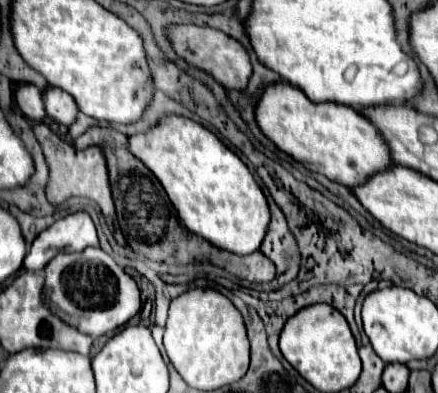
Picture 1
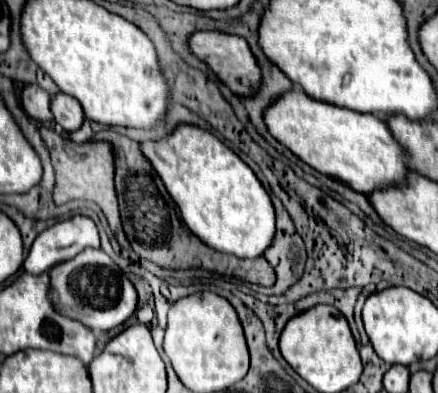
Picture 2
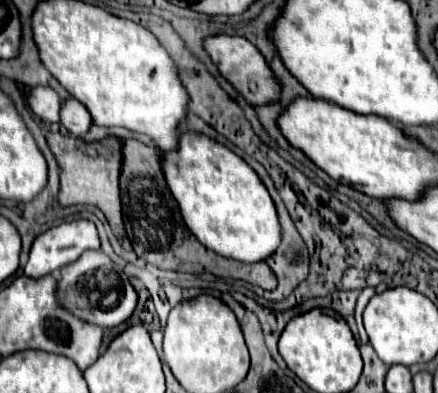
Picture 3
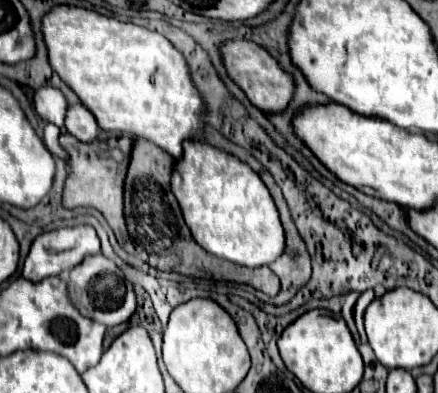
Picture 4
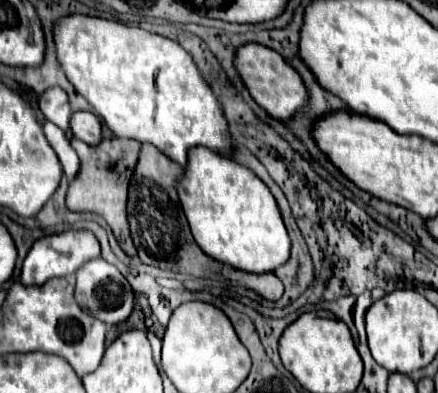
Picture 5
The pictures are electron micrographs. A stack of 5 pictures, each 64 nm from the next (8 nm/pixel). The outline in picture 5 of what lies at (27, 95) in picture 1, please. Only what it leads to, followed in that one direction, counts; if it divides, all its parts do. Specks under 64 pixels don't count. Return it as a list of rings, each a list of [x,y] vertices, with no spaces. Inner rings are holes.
[[[48,88],[48,92],[42,92],[38,98],[38,108],[46,120],[54,122],[62,130],[68,130],[68,120],[70,120],[72,108],[70,108],[68,96],[62,88]]]

